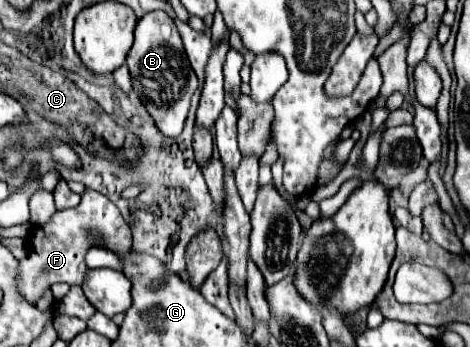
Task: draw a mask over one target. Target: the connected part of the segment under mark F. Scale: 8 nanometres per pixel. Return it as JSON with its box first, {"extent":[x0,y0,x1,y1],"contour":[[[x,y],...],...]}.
{"extent":[20,189,132,303],"contour":[[[88,189],[84,191],[84,197],[78,207],[66,209],[66,211],[56,211],[54,217],[44,225],[44,227],[34,227],[32,229],[32,251],[26,259],[20,261],[20,291],[22,295],[30,301],[36,303],[42,293],[58,281],[70,283],[70,285],[82,285],[88,267],[84,263],[86,251],[102,241],[106,247],[116,249],[126,253],[132,245],[132,233],[124,217],[120,215],[118,207],[104,197],[102,193]]]}

